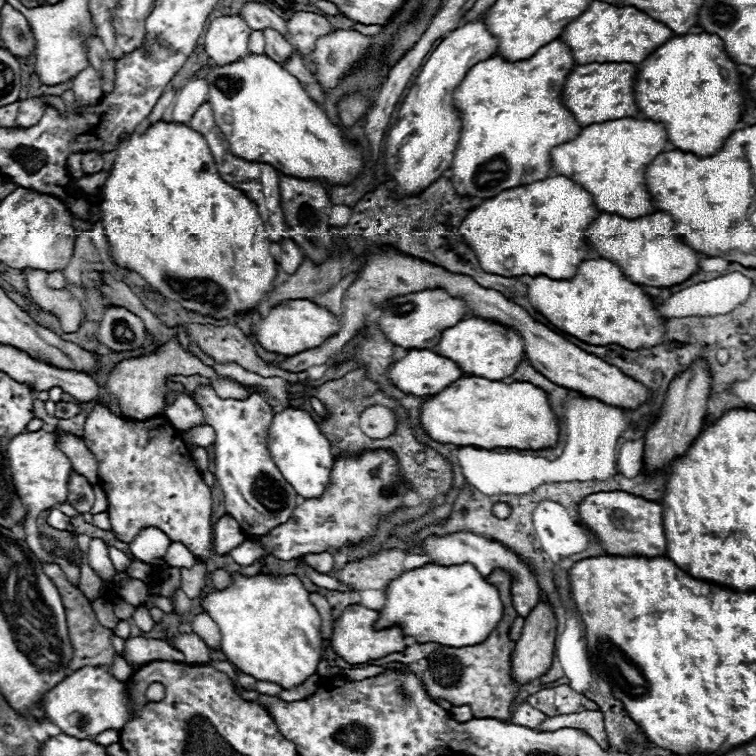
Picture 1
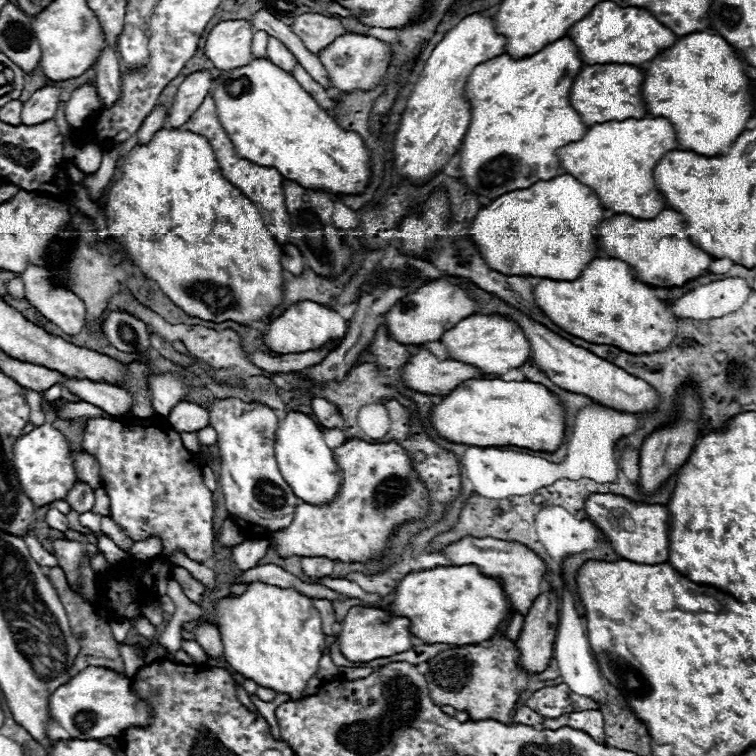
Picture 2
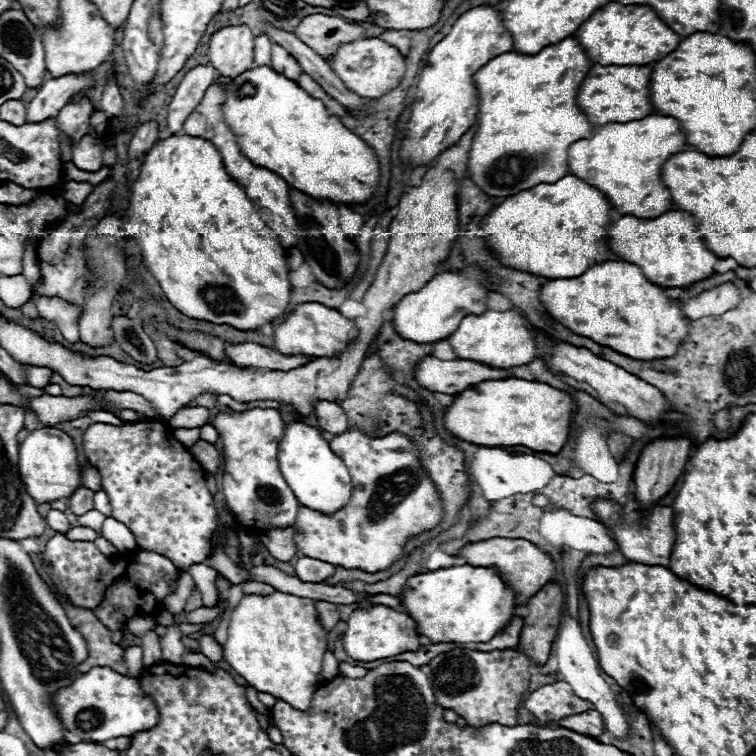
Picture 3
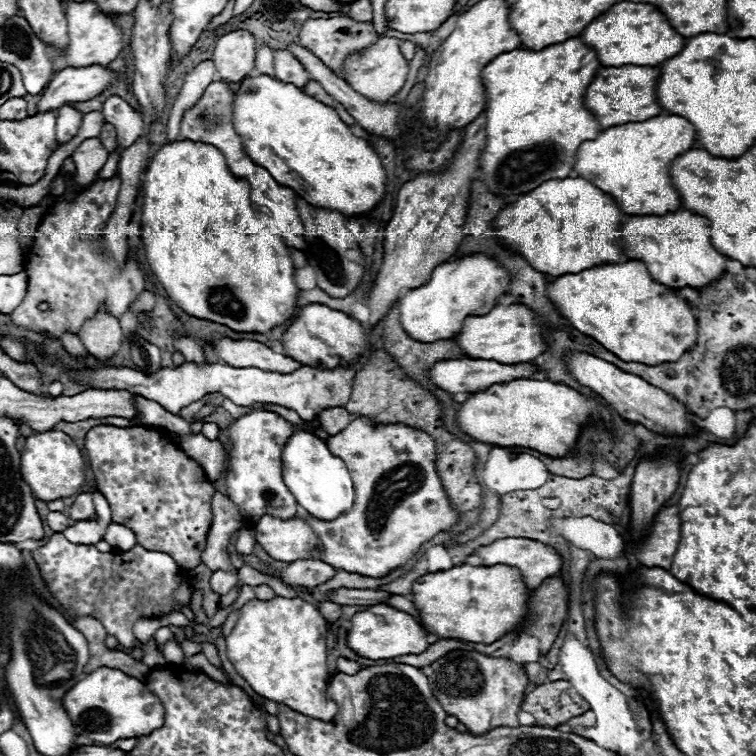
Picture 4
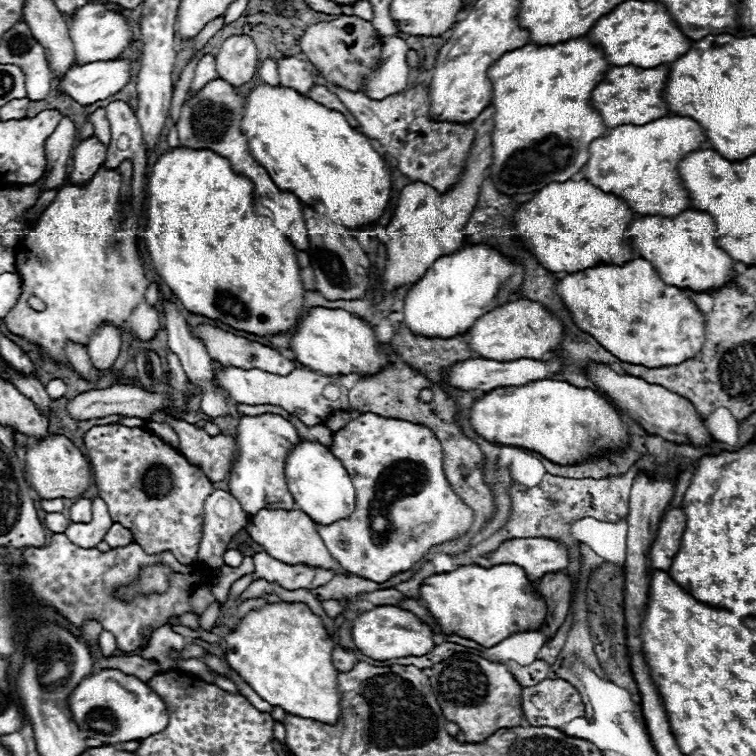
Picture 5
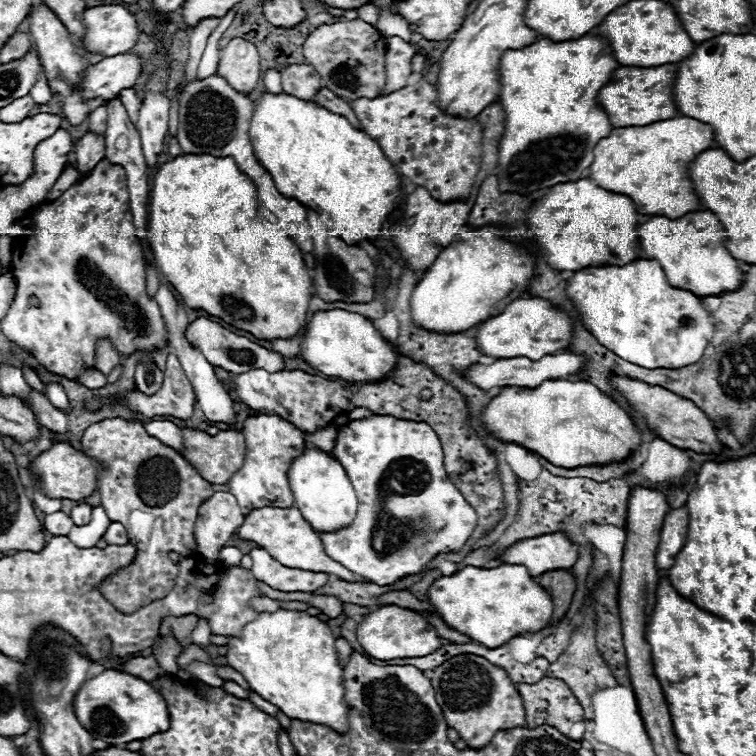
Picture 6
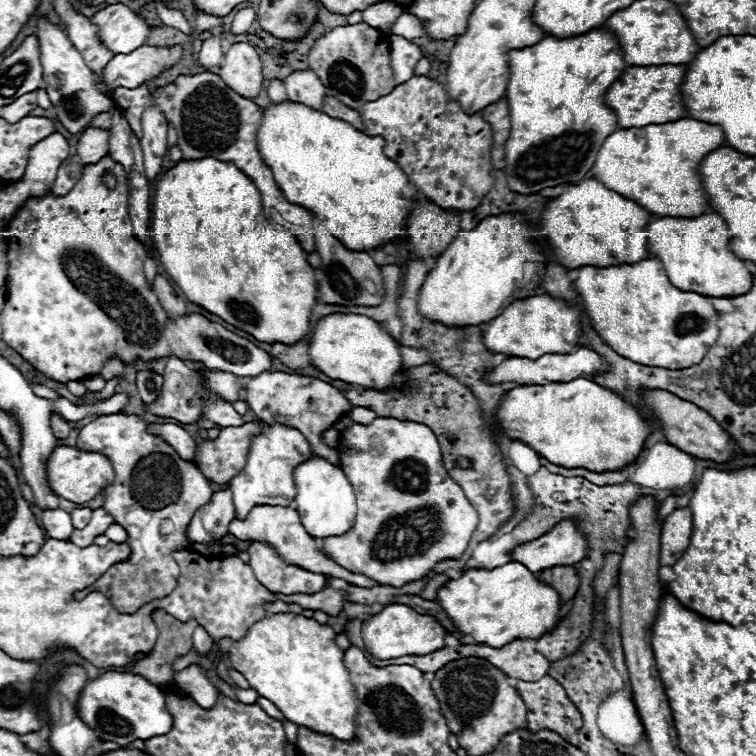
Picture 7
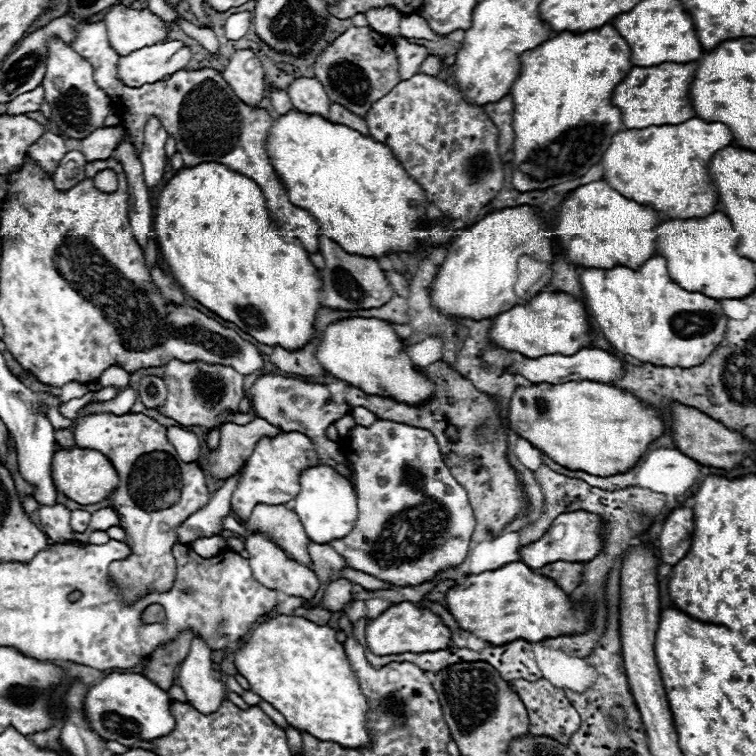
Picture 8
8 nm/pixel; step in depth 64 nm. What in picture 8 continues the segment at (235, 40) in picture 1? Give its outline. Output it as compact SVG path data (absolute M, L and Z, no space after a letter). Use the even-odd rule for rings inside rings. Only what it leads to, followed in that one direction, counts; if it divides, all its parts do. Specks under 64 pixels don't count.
M252 50L234 52L226 68L222 70L222 76L226 78L234 94L250 108L258 108L258 104L266 96L264 70Z

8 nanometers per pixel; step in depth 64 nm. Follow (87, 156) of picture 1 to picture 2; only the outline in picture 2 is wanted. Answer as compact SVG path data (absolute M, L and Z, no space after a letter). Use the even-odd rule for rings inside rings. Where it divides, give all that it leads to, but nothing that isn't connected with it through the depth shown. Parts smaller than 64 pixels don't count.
M82 142L76 146L76 166L86 172L86 174L92 174L100 168L100 162L102 162L102 148L94 142Z

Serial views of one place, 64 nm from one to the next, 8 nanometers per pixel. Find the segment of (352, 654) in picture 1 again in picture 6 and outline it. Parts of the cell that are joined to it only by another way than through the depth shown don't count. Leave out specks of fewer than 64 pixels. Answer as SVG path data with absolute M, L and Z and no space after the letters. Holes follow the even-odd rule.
M382 606L380 610L368 614L358 624L358 642L364 648L366 654L378 660L392 660L392 658L414 658L414 656L426 656L432 654L442 646L440 636L436 628L418 612L400 608L400 606Z

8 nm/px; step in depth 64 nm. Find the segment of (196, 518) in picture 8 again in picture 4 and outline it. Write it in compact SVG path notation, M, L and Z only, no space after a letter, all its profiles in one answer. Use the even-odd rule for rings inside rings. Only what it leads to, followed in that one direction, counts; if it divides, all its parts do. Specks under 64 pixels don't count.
M216 492L210 504L212 504L212 524L200 560L210 570L236 572L236 568L228 560L228 538L232 538L244 526L244 518L238 506L222 492Z

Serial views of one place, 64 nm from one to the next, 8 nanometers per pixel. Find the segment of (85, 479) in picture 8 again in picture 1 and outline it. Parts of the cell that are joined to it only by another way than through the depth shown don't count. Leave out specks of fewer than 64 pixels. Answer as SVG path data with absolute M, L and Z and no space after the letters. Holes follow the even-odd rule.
M40 428L36 432L24 432L24 434L14 436L10 440L10 446L8 446L8 460L10 460L10 470L12 470L12 478L14 478L14 486L18 490L18 496L22 498L22 502L26 502L26 506L30 506L30 518L26 518L26 522L24 522L24 540L26 540L26 544L30 546L32 554L40 562L52 562L60 565L68 580L74 586L77 586L80 579L79 567L54 554L48 554L40 546L38 528L36 528L38 512L42 512L46 508L52 508L54 504L66 502L66 496L68 496L68 480L70 480L70 474L72 474L72 464L66 458L66 454L58 448L56 434L46 432L44 428Z

